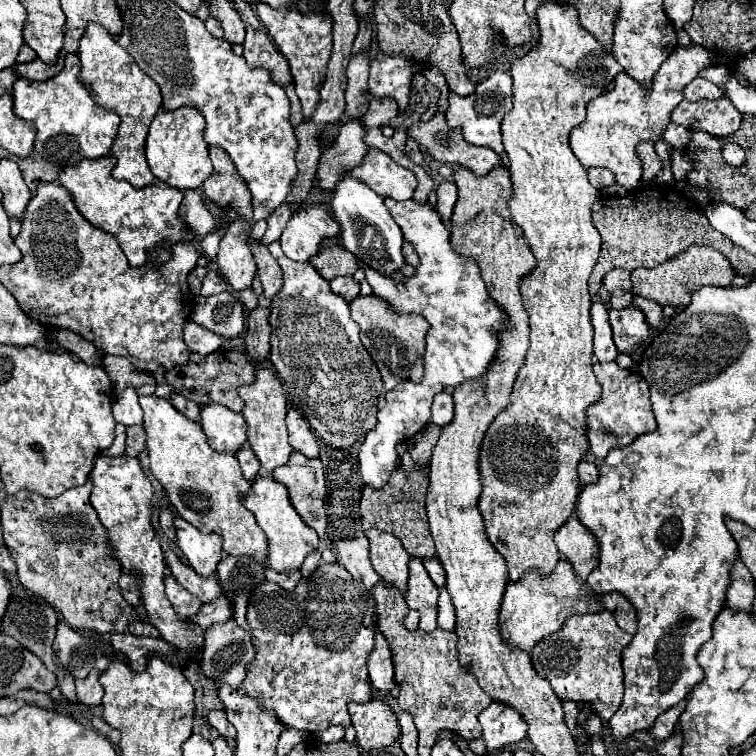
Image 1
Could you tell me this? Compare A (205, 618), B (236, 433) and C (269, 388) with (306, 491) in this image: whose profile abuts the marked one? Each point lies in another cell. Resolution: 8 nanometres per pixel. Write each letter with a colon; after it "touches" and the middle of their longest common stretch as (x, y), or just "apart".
A: apart
B: apart
C: touches (283, 463)

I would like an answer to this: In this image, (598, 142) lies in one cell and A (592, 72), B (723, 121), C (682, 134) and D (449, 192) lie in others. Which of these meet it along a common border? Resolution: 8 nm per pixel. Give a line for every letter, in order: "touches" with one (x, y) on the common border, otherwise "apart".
A: touches (577, 125)
B: touches (673, 109)
C: touches (664, 129)
D: apart

